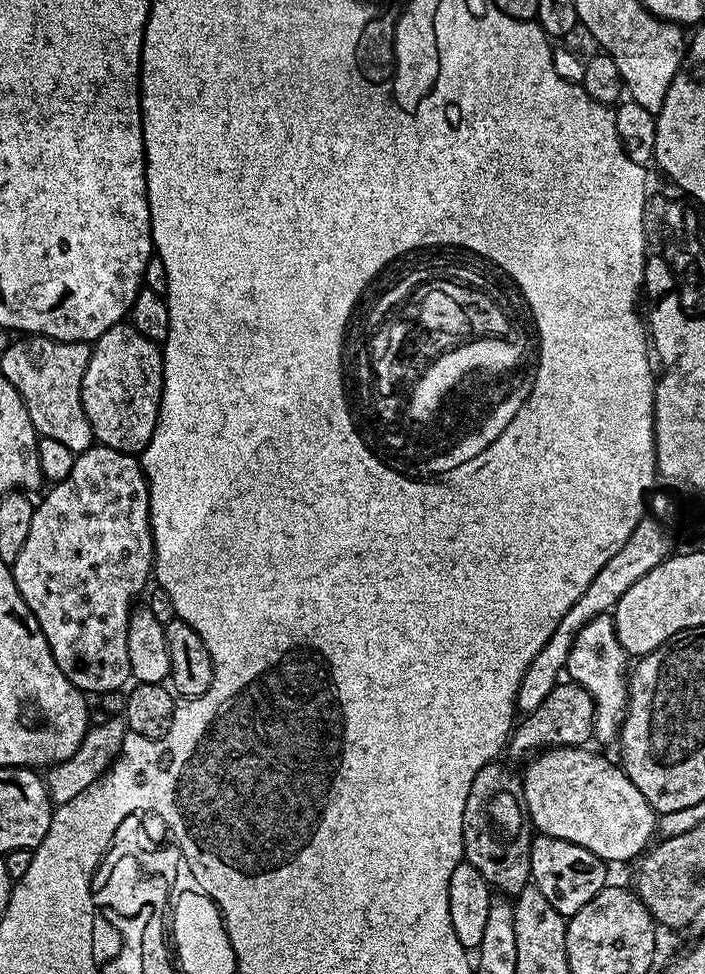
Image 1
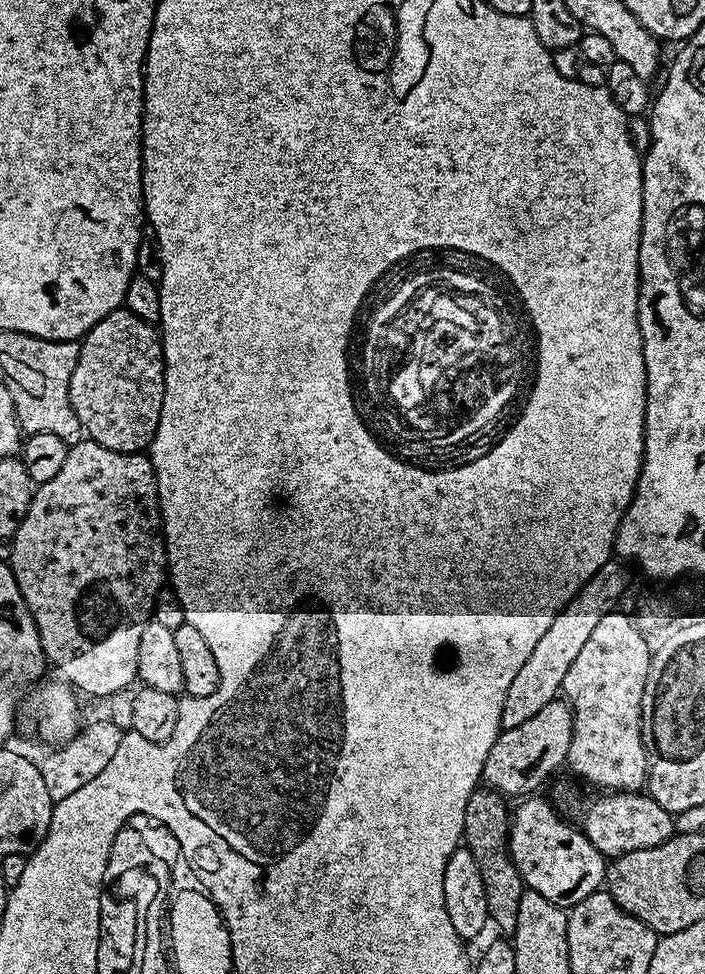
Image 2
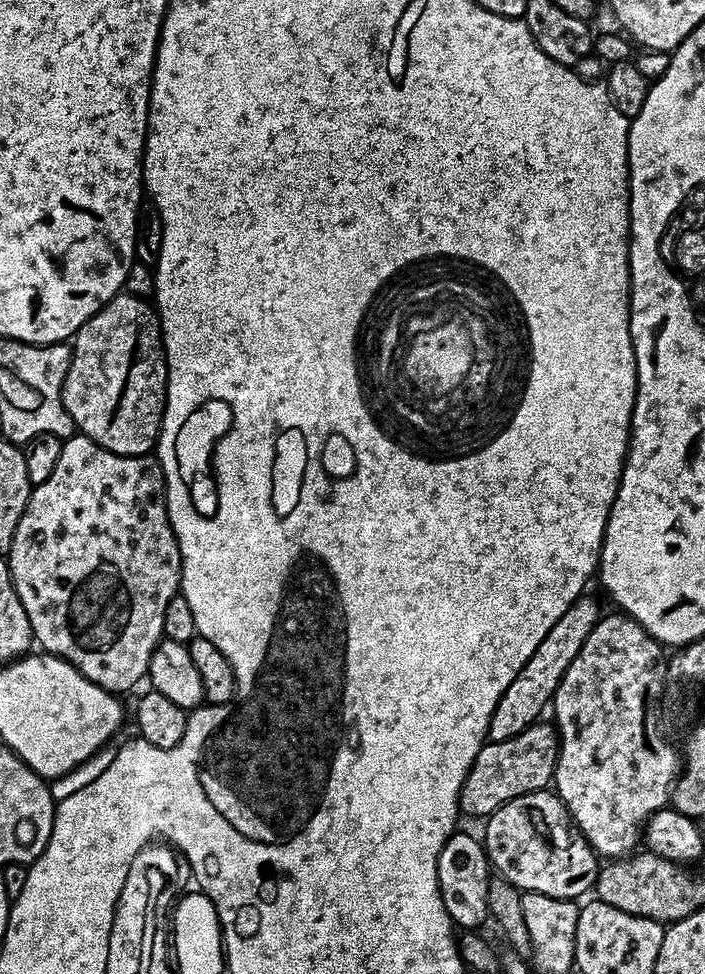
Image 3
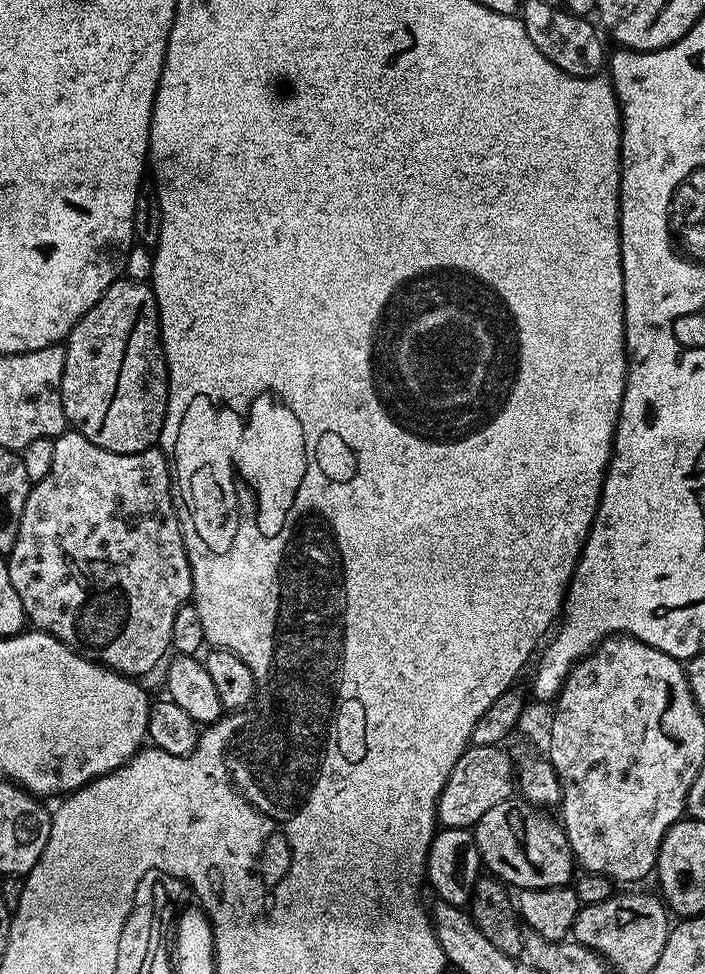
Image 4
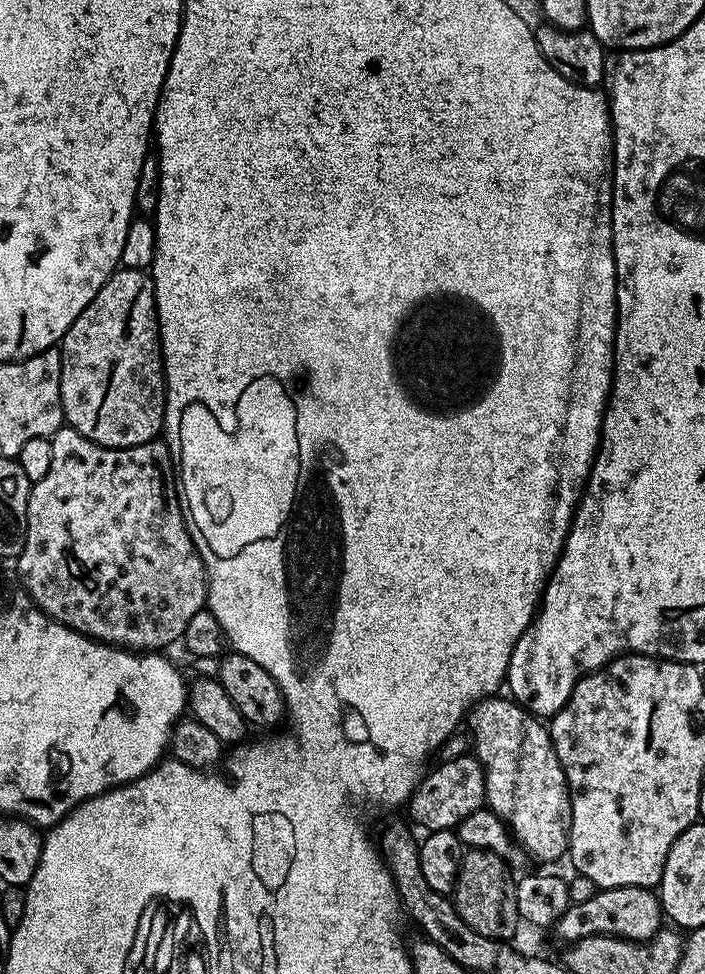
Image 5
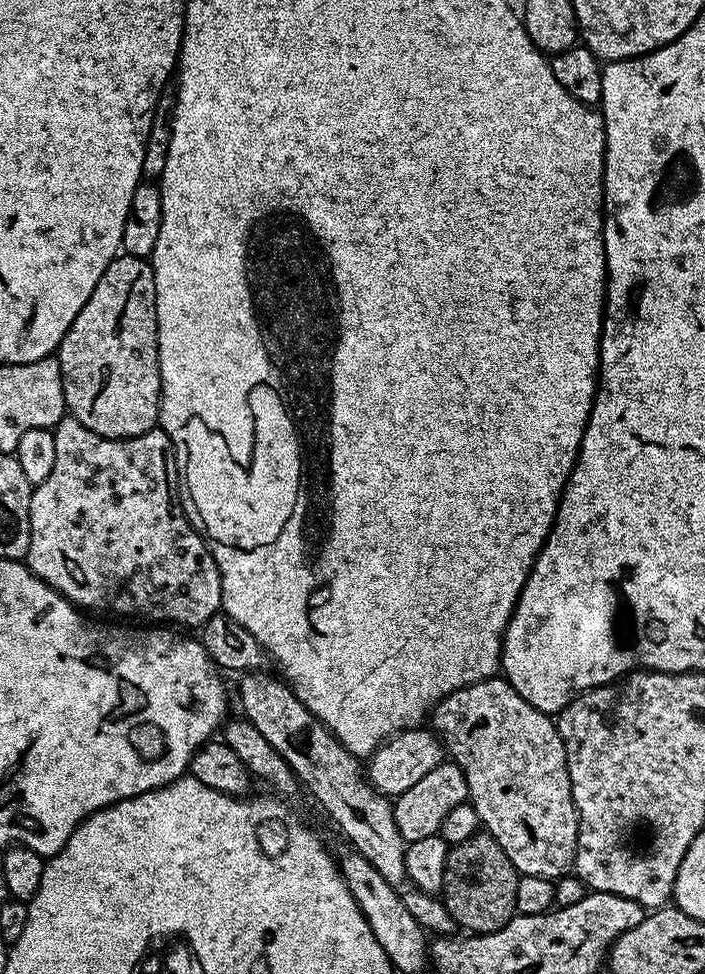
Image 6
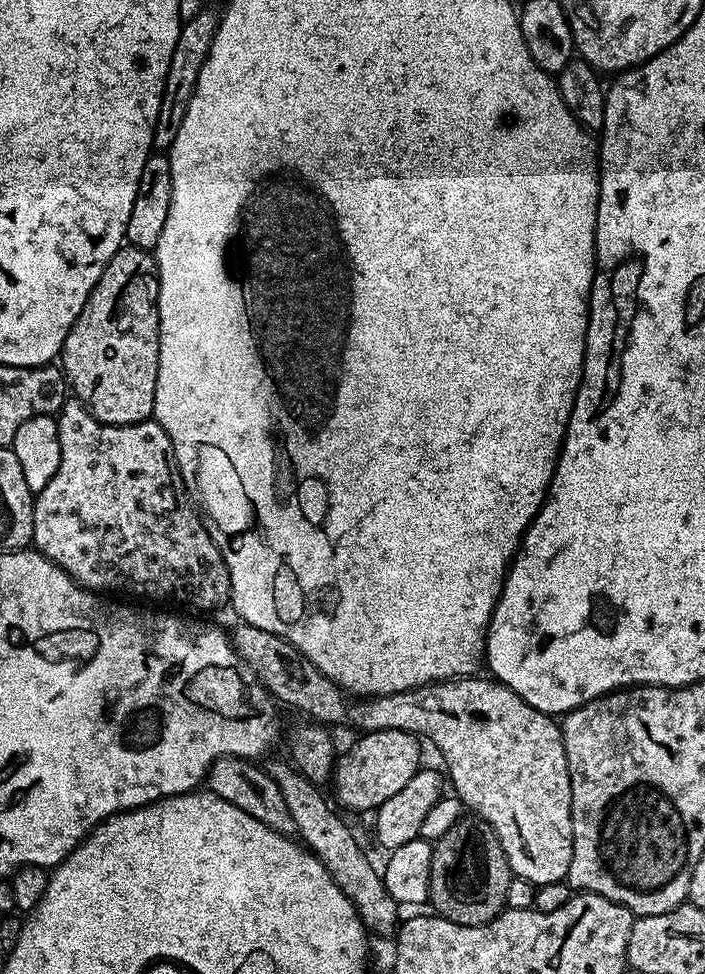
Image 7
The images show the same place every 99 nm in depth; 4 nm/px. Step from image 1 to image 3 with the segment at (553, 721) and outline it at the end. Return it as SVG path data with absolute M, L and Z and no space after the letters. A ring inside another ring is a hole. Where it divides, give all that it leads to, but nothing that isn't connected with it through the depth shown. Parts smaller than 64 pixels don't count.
M534 723L514 738L493 740L481 746L460 787L460 811L465 817L487 818L507 800L539 792L553 783L560 738L551 723L544 723Z

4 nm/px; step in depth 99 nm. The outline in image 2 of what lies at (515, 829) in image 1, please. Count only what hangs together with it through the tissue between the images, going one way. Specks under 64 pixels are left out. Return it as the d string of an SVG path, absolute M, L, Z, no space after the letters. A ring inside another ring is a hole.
M477 787L470 794L470 802L466 802L466 818L464 819L463 843L474 854L474 862L478 862L478 870L482 870L482 882L486 886L486 910L488 919L493 925L511 934L516 930L518 922L518 902L526 890L522 874L514 866L512 856L508 852L508 826L510 823L510 804L499 792L487 787Z

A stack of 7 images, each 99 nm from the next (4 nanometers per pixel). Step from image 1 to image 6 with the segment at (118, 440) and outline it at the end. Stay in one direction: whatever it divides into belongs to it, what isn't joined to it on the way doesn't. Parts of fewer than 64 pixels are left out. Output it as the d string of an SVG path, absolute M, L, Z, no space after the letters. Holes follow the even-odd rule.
M117 255L115 260L106 266L102 278L98 278L98 286L94 286L94 294L86 298L86 306L78 310L78 318L66 330L58 349L58 359L62 370L62 394L67 415L73 416L86 430L94 430L102 438L111 440L125 440L146 434L150 429L157 427L160 419L160 351L158 350L158 330L156 329L156 283L151 263L143 256Z

